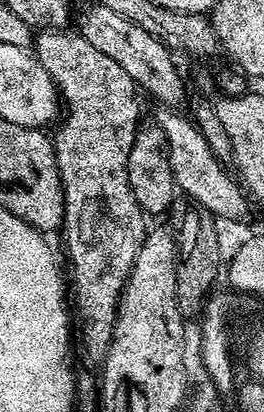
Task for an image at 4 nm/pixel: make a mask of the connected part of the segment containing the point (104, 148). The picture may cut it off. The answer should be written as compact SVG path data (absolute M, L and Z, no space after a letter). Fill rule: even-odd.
M42 29L37 32L36 38L33 40L32 47L36 52L38 62L42 63L44 69L51 75L52 81L55 83L58 94L64 100L64 114L61 116L60 122L57 124L58 132L53 132L54 152L56 153L56 161L58 162L58 172L60 173L60 181L62 182L62 192L64 193L64 217L60 228L60 235L66 238L66 255L70 258L70 275L68 271L68 291L74 294L74 303L72 299L72 311L78 314L78 319L82 322L82 351L90 359L101 361L106 357L106 350L110 347L110 342L114 336L114 322L118 316L118 301L122 297L122 291L126 287L126 278L130 275L130 270L134 264L136 253L140 253L140 245L146 239L148 230L147 216L142 211L140 205L133 196L132 189L129 187L128 179L128 163L129 154L132 152L133 142L140 130L140 122L138 123L138 99L134 96L136 85L132 81L132 77L128 77L128 73L124 73L124 69L120 69L120 65L116 65L116 61L112 61L112 57L100 53L100 49L96 49L90 44L80 33L75 33L70 29Z

